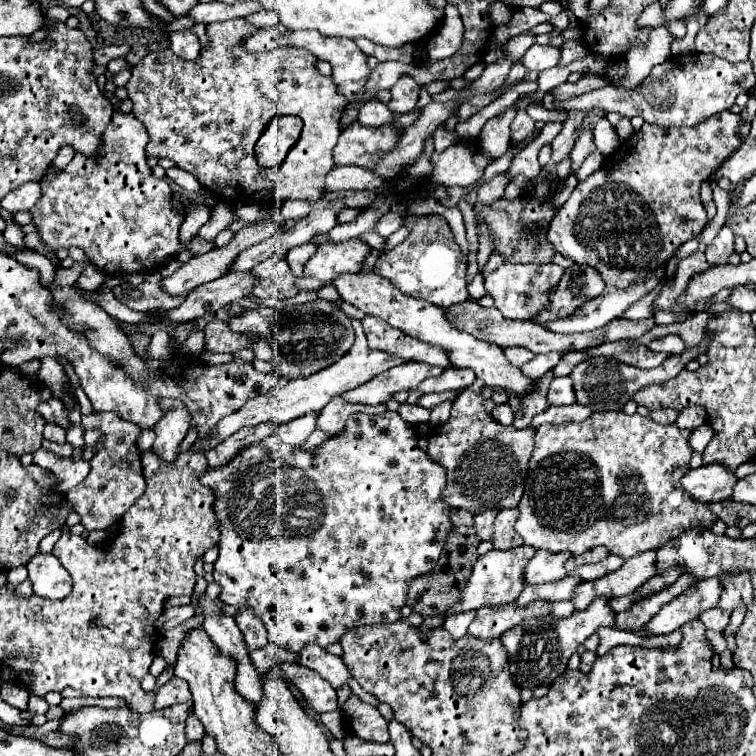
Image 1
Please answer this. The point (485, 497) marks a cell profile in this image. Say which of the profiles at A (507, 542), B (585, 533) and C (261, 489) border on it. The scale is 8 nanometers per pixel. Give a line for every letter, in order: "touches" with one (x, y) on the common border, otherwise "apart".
A: touches (507, 507)
B: touches (527, 467)
C: touches (446, 477)

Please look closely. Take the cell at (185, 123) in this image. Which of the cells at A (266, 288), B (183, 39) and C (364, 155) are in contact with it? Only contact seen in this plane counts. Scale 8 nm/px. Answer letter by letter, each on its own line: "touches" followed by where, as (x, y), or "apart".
A: apart
B: touches (181, 57)
C: touches (334, 148)

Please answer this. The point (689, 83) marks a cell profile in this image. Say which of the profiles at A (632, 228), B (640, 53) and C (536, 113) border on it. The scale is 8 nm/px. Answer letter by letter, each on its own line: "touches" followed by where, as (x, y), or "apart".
A: touches (685, 126)
B: touches (644, 78)
C: touches (563, 109)

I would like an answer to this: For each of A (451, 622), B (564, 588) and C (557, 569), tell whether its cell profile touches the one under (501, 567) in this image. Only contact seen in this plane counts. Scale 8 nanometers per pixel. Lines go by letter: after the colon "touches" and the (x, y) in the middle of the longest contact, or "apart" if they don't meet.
A: touches (460, 612)
B: touches (520, 594)
C: touches (526, 566)

